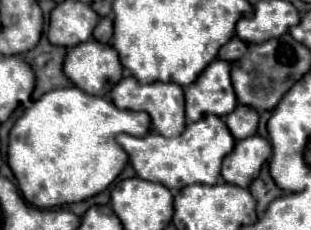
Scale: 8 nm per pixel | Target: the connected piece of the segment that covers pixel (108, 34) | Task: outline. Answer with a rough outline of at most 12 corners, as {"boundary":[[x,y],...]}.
{"boundary":[[100,18],[94,38],[108,44],[112,38],[112,18]]}

